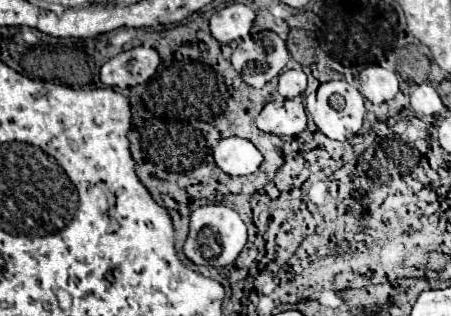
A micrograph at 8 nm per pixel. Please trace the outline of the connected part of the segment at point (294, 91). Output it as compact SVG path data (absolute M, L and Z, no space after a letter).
M284 71L280 75L280 85L278 85L278 91L282 97L286 99L292 99L292 97L298 97L302 95L306 89L306 75L304 71Z

